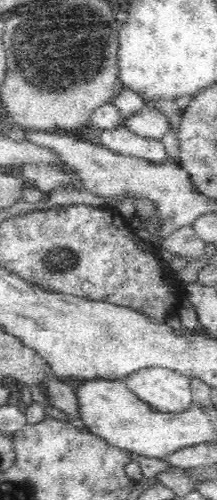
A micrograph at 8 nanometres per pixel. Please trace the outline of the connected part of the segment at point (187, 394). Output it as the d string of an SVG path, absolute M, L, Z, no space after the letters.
M143 368L128 375L125 384L157 413L182 414L195 404L191 378L167 368Z

